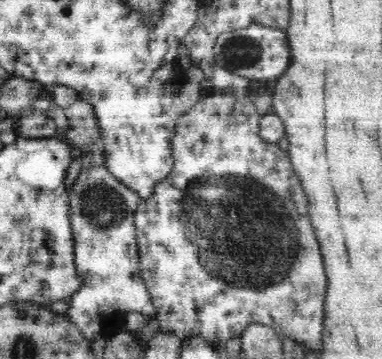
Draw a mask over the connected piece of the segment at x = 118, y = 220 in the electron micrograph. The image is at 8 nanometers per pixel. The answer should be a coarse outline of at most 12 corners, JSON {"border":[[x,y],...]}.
{"border":[[89,167],[66,189],[82,282],[65,315],[156,309],[139,269],[142,197]]}

